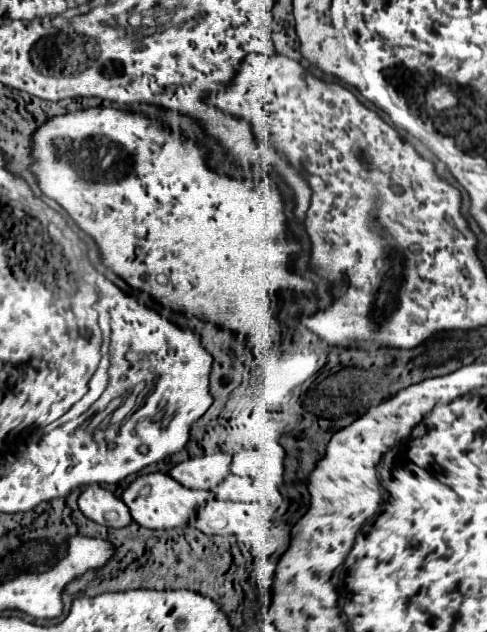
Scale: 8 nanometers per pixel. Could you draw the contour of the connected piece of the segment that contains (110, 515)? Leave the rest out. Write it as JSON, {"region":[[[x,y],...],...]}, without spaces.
{"region":[[[98,484],[84,488],[78,498],[78,506],[86,518],[110,528],[122,528],[132,522],[128,506]]]}

